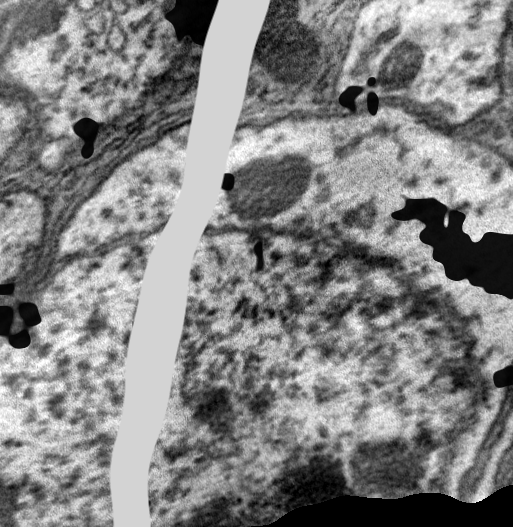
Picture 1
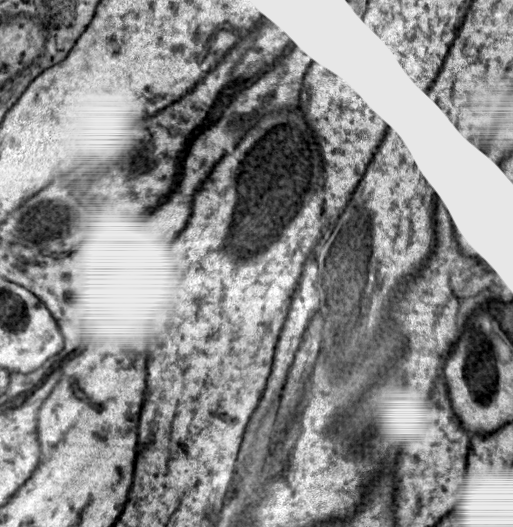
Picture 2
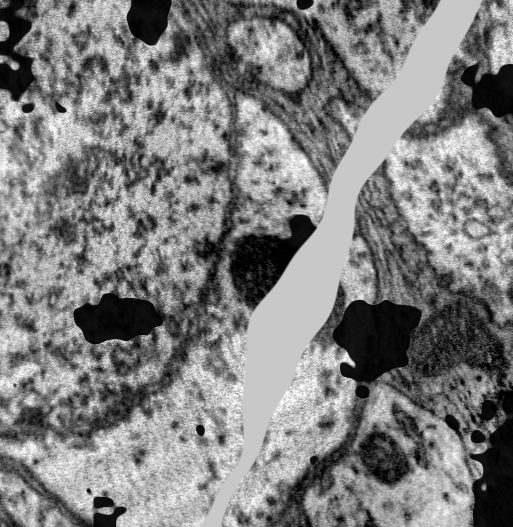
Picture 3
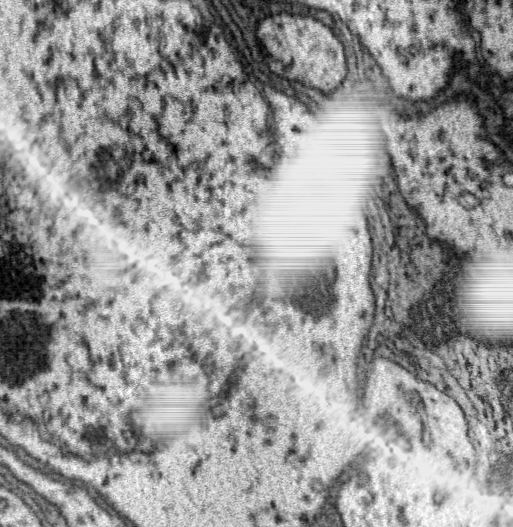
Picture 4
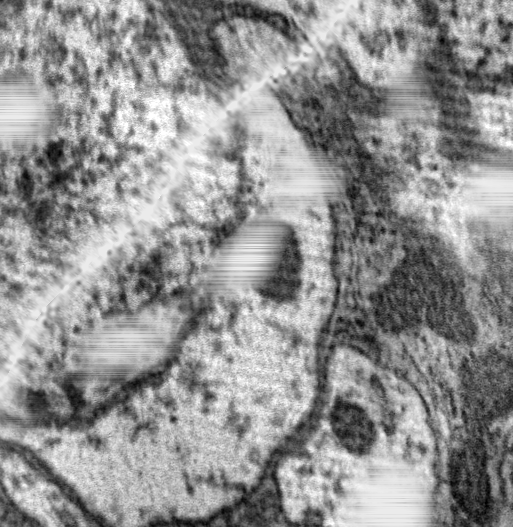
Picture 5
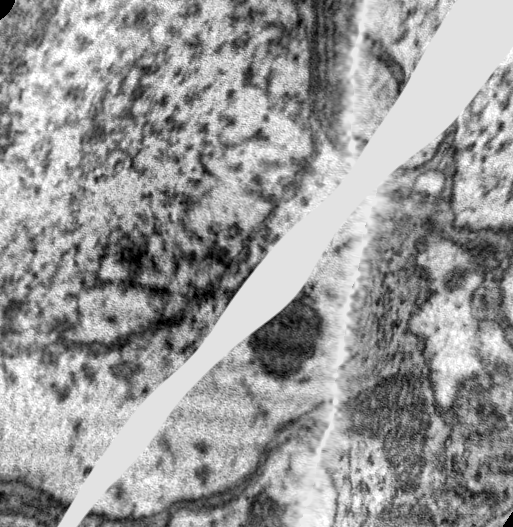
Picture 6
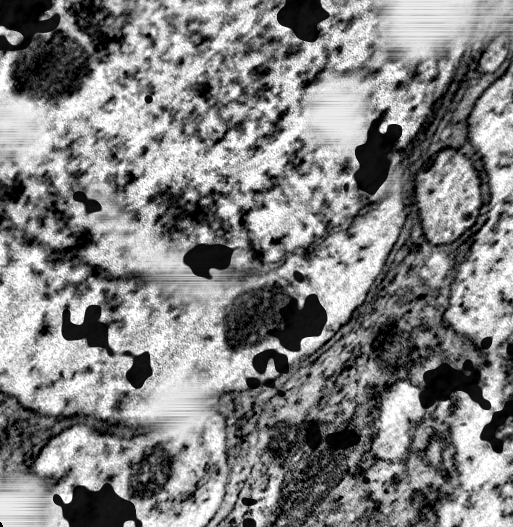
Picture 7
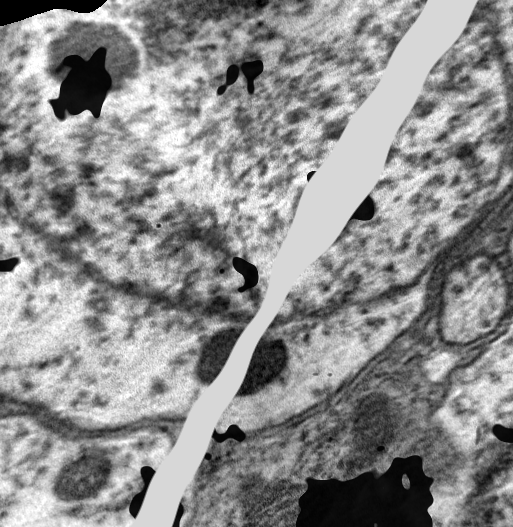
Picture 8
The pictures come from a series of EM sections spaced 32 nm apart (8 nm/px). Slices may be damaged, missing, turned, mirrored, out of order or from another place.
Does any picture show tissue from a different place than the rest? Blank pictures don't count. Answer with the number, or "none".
2

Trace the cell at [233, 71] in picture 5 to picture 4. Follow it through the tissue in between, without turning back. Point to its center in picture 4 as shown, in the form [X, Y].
[299, 47]

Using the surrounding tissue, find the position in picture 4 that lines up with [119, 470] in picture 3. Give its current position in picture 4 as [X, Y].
[178, 484]

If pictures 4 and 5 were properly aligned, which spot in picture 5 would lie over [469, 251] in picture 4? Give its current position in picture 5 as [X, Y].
[431, 239]

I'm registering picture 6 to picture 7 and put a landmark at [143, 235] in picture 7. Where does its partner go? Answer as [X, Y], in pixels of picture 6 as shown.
[117, 295]

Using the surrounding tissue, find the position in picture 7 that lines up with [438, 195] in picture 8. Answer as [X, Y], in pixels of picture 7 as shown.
[385, 103]

